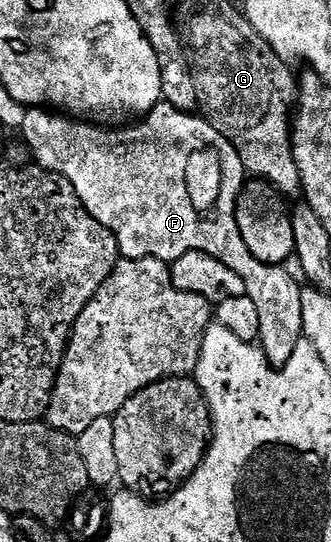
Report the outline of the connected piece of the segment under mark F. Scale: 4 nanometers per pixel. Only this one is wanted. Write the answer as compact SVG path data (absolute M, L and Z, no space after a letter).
M165 101L157 103L145 117L121 129L107 129L92 123L75 121L49 109L30 109L22 119L22 135L33 162L43 171L63 175L80 197L84 209L100 225L112 232L118 242L118 254L124 259L162 259L167 265L190 251L199 251L220 260L244 281L246 294L256 301L260 313L258 338L271 367L283 367L303 339L302 293L285 266L262 264L245 245L236 213L238 196L248 179L246 167L236 149L205 118L176 109Z

